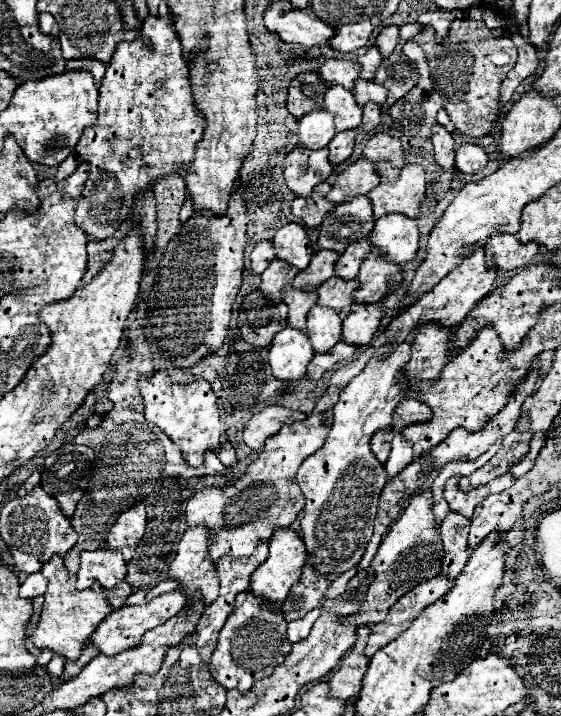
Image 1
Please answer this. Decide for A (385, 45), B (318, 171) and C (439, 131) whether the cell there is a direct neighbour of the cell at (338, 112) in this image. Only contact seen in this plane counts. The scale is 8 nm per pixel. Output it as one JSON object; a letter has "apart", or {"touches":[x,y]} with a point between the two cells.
{"A":"apart","B":"apart","C":"apart"}

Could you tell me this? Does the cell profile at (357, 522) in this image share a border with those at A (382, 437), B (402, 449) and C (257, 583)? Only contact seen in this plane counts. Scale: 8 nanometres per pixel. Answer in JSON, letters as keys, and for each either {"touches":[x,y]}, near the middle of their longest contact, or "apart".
{"A":{"touches":[370,445]},"B":{"touches":[386,471]},"C":{"touches":[303,562]}}

